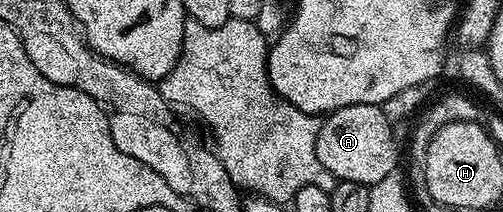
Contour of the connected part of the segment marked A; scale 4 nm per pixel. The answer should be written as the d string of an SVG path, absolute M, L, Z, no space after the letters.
M374 103L345 105L323 119L317 133L317 158L337 181L344 179L368 185L376 183L381 181L381 177L396 174L398 168L395 166L399 163L399 147L391 131L393 125L386 119L382 106Z

